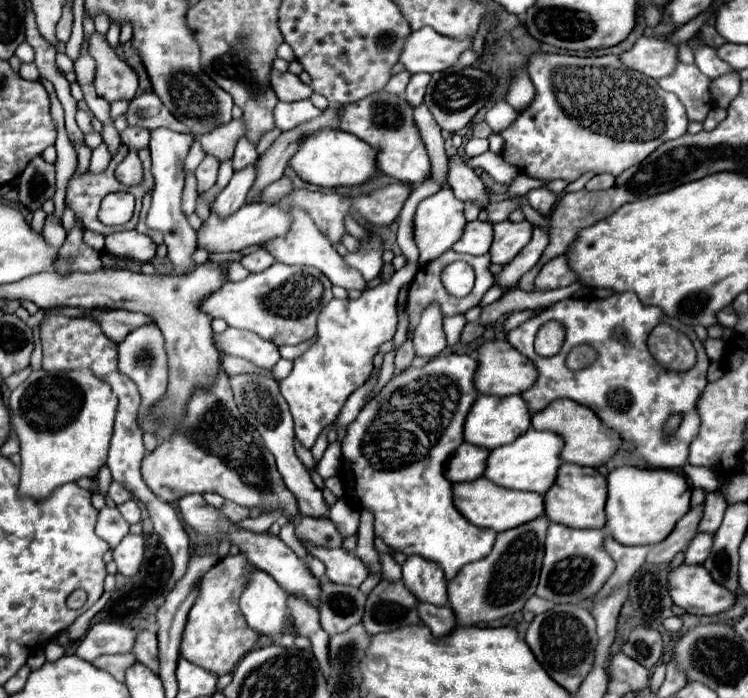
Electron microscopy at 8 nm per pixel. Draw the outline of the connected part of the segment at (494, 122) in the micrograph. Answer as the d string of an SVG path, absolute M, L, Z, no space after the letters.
M498 101L488 113L486 113L486 123L492 127L494 133L502 133L506 127L510 127L514 123L514 119L518 117L518 113L506 103L506 101Z

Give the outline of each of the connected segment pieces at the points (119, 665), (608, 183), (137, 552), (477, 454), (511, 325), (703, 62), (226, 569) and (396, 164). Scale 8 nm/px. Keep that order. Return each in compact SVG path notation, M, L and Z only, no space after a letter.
M132 653L128 655L100 655L100 659L94 659L92 665L98 669L108 671L112 677L124 681L124 673L128 667L132 667L132 663L136 663L136 657Z
M602 173L602 175L596 175L594 179L590 179L586 183L586 189L588 191L604 191L604 189L610 189L612 185L614 185L614 177L608 173Z
M128 533L114 549L114 561L118 565L118 573L124 577L136 575L136 571L140 571L140 563L144 561L144 537Z
M462 443L450 457L446 465L446 477L452 483L458 481L474 481L476 477L482 477L484 463L486 463L486 449L474 447L470 443Z
M538 308L536 310L518 311L518 313L510 313L504 321L504 333L510 333L512 329L516 329L520 323L524 323L526 319L530 319L532 315L540 313L544 308Z
M704 45L700 49L696 49L696 65L698 69L708 75L710 79L718 79L726 73L732 73L732 67L728 67L728 63L724 63L718 55L716 55L716 49L710 47L710 45Z
M244 553L226 555L220 559L200 581L200 595L194 603L188 623L184 629L184 641L180 645L180 655L204 669L210 669L218 675L224 675L236 667L236 663L254 647L256 635L240 617L238 599L244 591L244 579L248 579L248 571L252 565L248 563Z
M386 91L372 93L356 103L340 105L338 113L340 113L338 127L342 131L358 135L376 151L378 155L376 163L384 175L408 183L422 183L426 179L426 175L430 173L430 159L424 141L420 137L420 131L414 123L414 109L408 107L408 101L404 97L388 95Z

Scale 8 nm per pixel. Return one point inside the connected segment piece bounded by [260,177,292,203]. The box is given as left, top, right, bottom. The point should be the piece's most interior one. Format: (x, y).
(282, 186)

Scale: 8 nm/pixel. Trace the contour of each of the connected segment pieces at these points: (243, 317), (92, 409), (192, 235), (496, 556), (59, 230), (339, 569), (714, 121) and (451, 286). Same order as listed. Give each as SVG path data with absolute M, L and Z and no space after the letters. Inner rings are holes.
M274 263L262 273L254 273L244 281L226 281L224 287L202 303L202 311L222 317L230 327L248 329L276 345L298 345L316 333L320 311L332 301L332 283L316 267Z
M32 371L30 377L18 385L8 401L12 429L20 439L22 479L18 493L32 499L46 499L56 487L76 481L78 477L94 477L106 463L108 447L112 439L112 427L116 417L116 395L102 379L96 379L92 371Z
M156 129L152 131L150 139L152 175L156 185L152 191L152 205L146 217L146 225L152 229L160 229L164 233L164 243L168 245L168 259L174 265L174 275L186 275L196 267L196 263L192 261L192 255L196 251L196 231L188 225L188 219L180 207L180 197L184 187L184 161L192 141L194 141L192 135L176 133L170 129Z
M540 515L528 523L496 535L496 543L488 557L468 563L448 583L448 599L458 623L468 627L480 621L494 621L504 615L516 613L534 595L540 575L540 563L544 559L544 539L548 531L548 517Z
M52 213L52 215L46 215L44 235L46 235L46 241L48 241L50 245L56 245L56 247L60 247L60 245L64 243L64 239L66 239L66 231L64 231L60 219L54 217L54 213Z
M306 547L312 557L318 557L326 565L326 579L336 585L360 587L360 583L370 575L364 563L352 553L338 549L322 549L322 547Z
M722 107L712 109L712 111L708 113L706 121L704 121L704 129L714 129L714 127L724 119L724 117L726 117L726 109L722 109Z
M454 262L446 266L441 274L441 279L446 290L455 297L468 295L474 286L475 273L473 268L466 262ZM452 280L457 280L452 282Z

